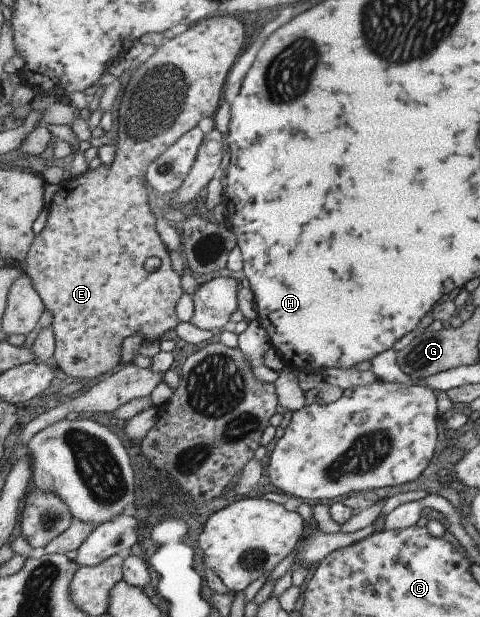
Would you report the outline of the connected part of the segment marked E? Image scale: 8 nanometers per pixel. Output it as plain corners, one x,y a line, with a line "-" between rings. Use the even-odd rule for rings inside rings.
206,20
200,21
200,24
195,24
186,29
182,34
175,36
166,42
162,48
157,48
158,52
150,58
148,64
143,63
135,71
129,80
127,87
123,92
123,98
121,100
121,110
119,118
118,128
118,143
116,158
114,162
108,166
102,166
98,170
89,170
81,176
75,178
65,179
60,184
59,191
56,193
53,204
49,207
49,216
44,230
35,238
35,242
32,243
31,251
27,256
27,269
26,272
31,276
35,287
38,289
40,296
43,298
44,304
48,310
53,313
53,331
56,337
56,348
54,360
56,360
59,368
68,376
77,379
90,379
98,378
106,372
114,372
116,366
120,365
120,358
122,358
122,342
129,336
136,336
139,334
143,337
143,342
146,341
158,341
162,340
167,333
178,328
181,320
177,313
177,304
180,302
184,290
182,290
182,278
174,272
172,268
172,260
170,260
170,251
166,246
166,243
162,240
159,230
156,230
156,224
158,224
158,218
156,214
152,212
150,208
150,196
148,195
148,182
147,170
149,166
162,155
164,151
167,151
173,144
176,144
187,132
190,132
193,128
199,126
200,122
204,118
214,117
220,102
222,102
222,94
224,89
222,88
222,80
226,84
226,78
228,78
228,72
230,68
234,66
236,58
240,56
242,52
242,46
244,46
244,40
246,40
246,26
244,24
208,24
-
150,256
156,256
161,261
161,265
153,272
148,272
144,266
146,266
146,260

